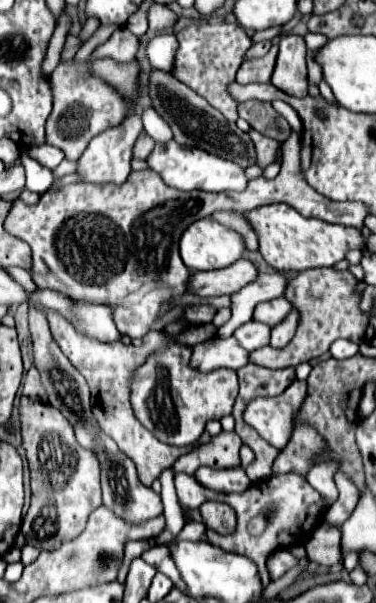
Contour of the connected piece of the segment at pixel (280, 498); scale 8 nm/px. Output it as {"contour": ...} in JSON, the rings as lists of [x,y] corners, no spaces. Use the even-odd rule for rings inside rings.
{"contour":[[[175,474],[175,490],[177,490],[177,498],[179,498],[179,504],[183,510],[197,510],[197,506],[201,506],[207,500],[225,502],[235,510],[237,518],[235,532],[229,535],[220,535],[207,529],[206,539],[223,550],[251,558],[257,564],[265,586],[271,582],[269,572],[267,572],[267,554],[271,554],[271,550],[279,550],[283,546],[305,544],[309,540],[311,532],[315,530],[315,526],[319,524],[323,508],[325,508],[323,496],[317,490],[313,490],[309,486],[309,482],[299,474],[273,474],[271,478],[267,478],[267,482],[253,482],[243,494],[213,492],[209,488],[203,488],[189,474]],[[257,516],[263,520],[261,530],[251,528],[251,520]]]}

